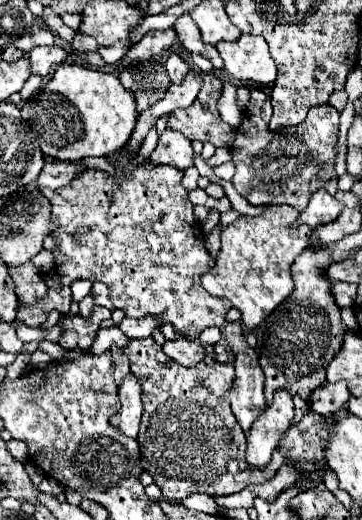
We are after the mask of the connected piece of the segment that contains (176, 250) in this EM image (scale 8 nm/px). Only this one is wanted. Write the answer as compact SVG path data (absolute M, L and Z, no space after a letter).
M120 153L112 159L114 167L122 167L126 177L110 177L102 169L86 169L68 187L60 189L40 189L44 197L52 203L52 221L56 229L50 233L58 239L54 253L54 269L42 275L48 293L42 301L34 305L24 305L18 301L16 319L30 327L40 327L52 309L62 315L68 313L70 303L70 283L86 277L90 281L102 281L110 289L110 299L116 309L122 309L128 317L142 319L148 315L162 317L162 323L172 323L174 331L182 337L196 339L206 327L222 327L230 301L212 297L202 289L200 277L214 267L214 257L208 253L204 243L204 233L200 223L192 219L192 203L188 201L188 191L182 187L184 171L170 165L154 165L148 159L138 167L130 165L136 155Z

